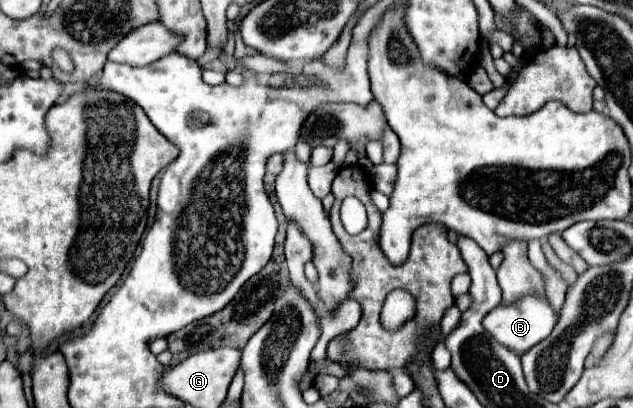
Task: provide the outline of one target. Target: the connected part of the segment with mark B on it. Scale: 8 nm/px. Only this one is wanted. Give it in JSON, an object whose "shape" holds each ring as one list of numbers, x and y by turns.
{"shape":[[522,298,522,302,516,302,514,306,496,306,482,320,484,328,492,334,492,338,496,338,496,342,500,342,502,346,506,346,508,350,512,350,520,356,524,352,528,352,532,346,536,346,538,342,542,342,544,338,548,338,552,328,556,326,556,322,558,322,558,318,546,298]]}

